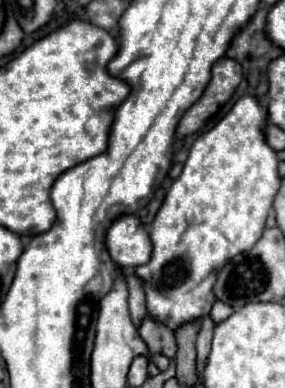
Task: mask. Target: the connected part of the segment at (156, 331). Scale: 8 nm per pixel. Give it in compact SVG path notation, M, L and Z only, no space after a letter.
M145 316L139 326L139 334L147 342L151 352L159 352L159 354L165 354L167 358L175 358L177 354L175 332L169 326L157 322L151 316Z

